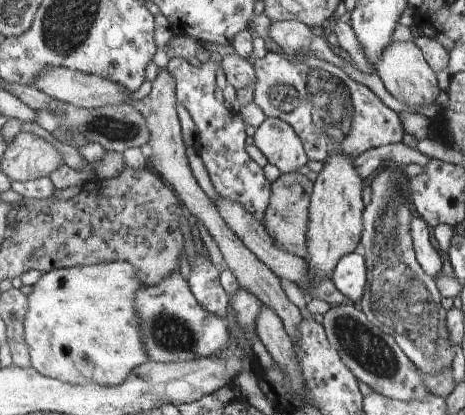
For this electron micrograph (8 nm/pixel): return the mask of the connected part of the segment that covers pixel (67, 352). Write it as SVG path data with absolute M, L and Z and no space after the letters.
M125 261L75 265L43 272L33 291L26 296L27 314L23 323L24 339L28 346L30 366L43 377L57 379L70 385L123 384L130 373L149 360L149 351L142 337L141 319L135 307L135 297L143 287L134 267Z

